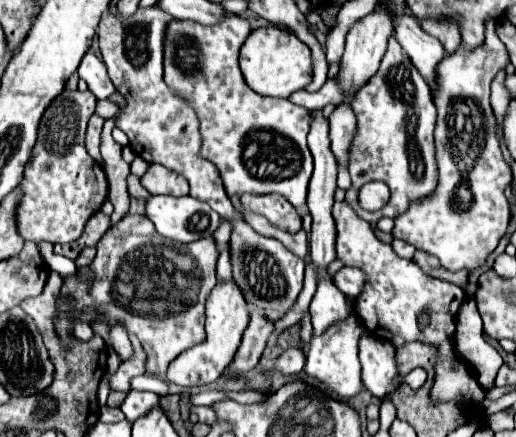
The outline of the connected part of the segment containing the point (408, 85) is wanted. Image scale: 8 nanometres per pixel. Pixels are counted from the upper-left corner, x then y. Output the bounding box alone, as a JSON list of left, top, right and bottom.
[345,42,439,222]

